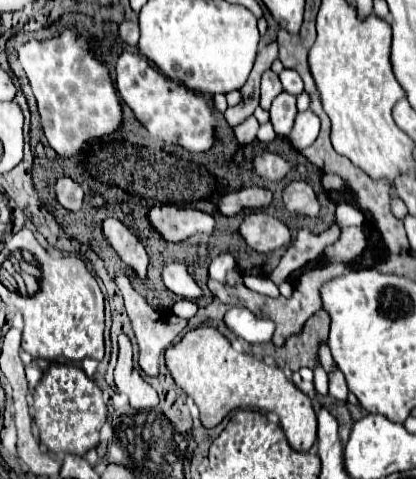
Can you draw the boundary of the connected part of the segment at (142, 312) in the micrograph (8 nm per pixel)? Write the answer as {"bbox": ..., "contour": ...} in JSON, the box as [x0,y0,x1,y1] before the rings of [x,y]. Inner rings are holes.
{"bbox":[113,268,187,376],"contour":[[[131,268],[121,270],[121,272],[117,272],[113,276],[117,288],[121,290],[121,294],[125,298],[125,310],[127,310],[127,316],[131,320],[131,326],[133,326],[133,332],[135,332],[135,338],[137,338],[137,344],[139,344],[139,366],[143,368],[143,372],[147,376],[157,376],[157,372],[159,372],[159,356],[173,344],[175,336],[185,328],[187,320],[183,320],[183,318],[179,318],[175,314],[167,314],[167,312],[161,314],[161,312],[153,310],[145,302],[145,298],[133,288],[133,278],[135,278],[135,274],[133,274]]]}

